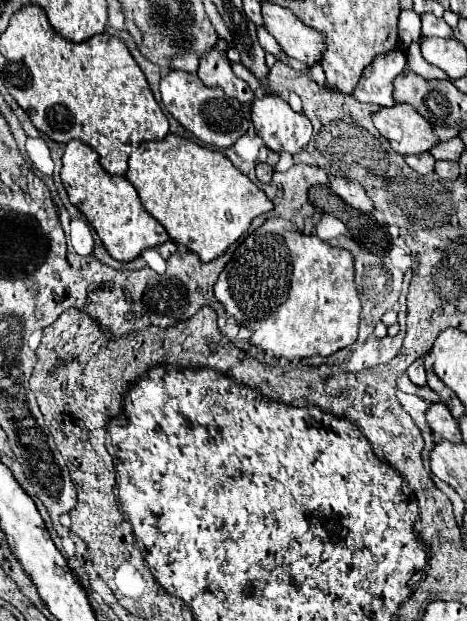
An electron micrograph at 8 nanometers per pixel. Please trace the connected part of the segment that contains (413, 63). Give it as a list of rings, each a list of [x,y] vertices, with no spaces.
[[[419,41],[417,43],[411,43],[409,49],[407,49],[407,69],[425,77],[425,79],[447,79],[447,73],[429,65],[423,57],[421,57],[421,51],[419,51]]]

